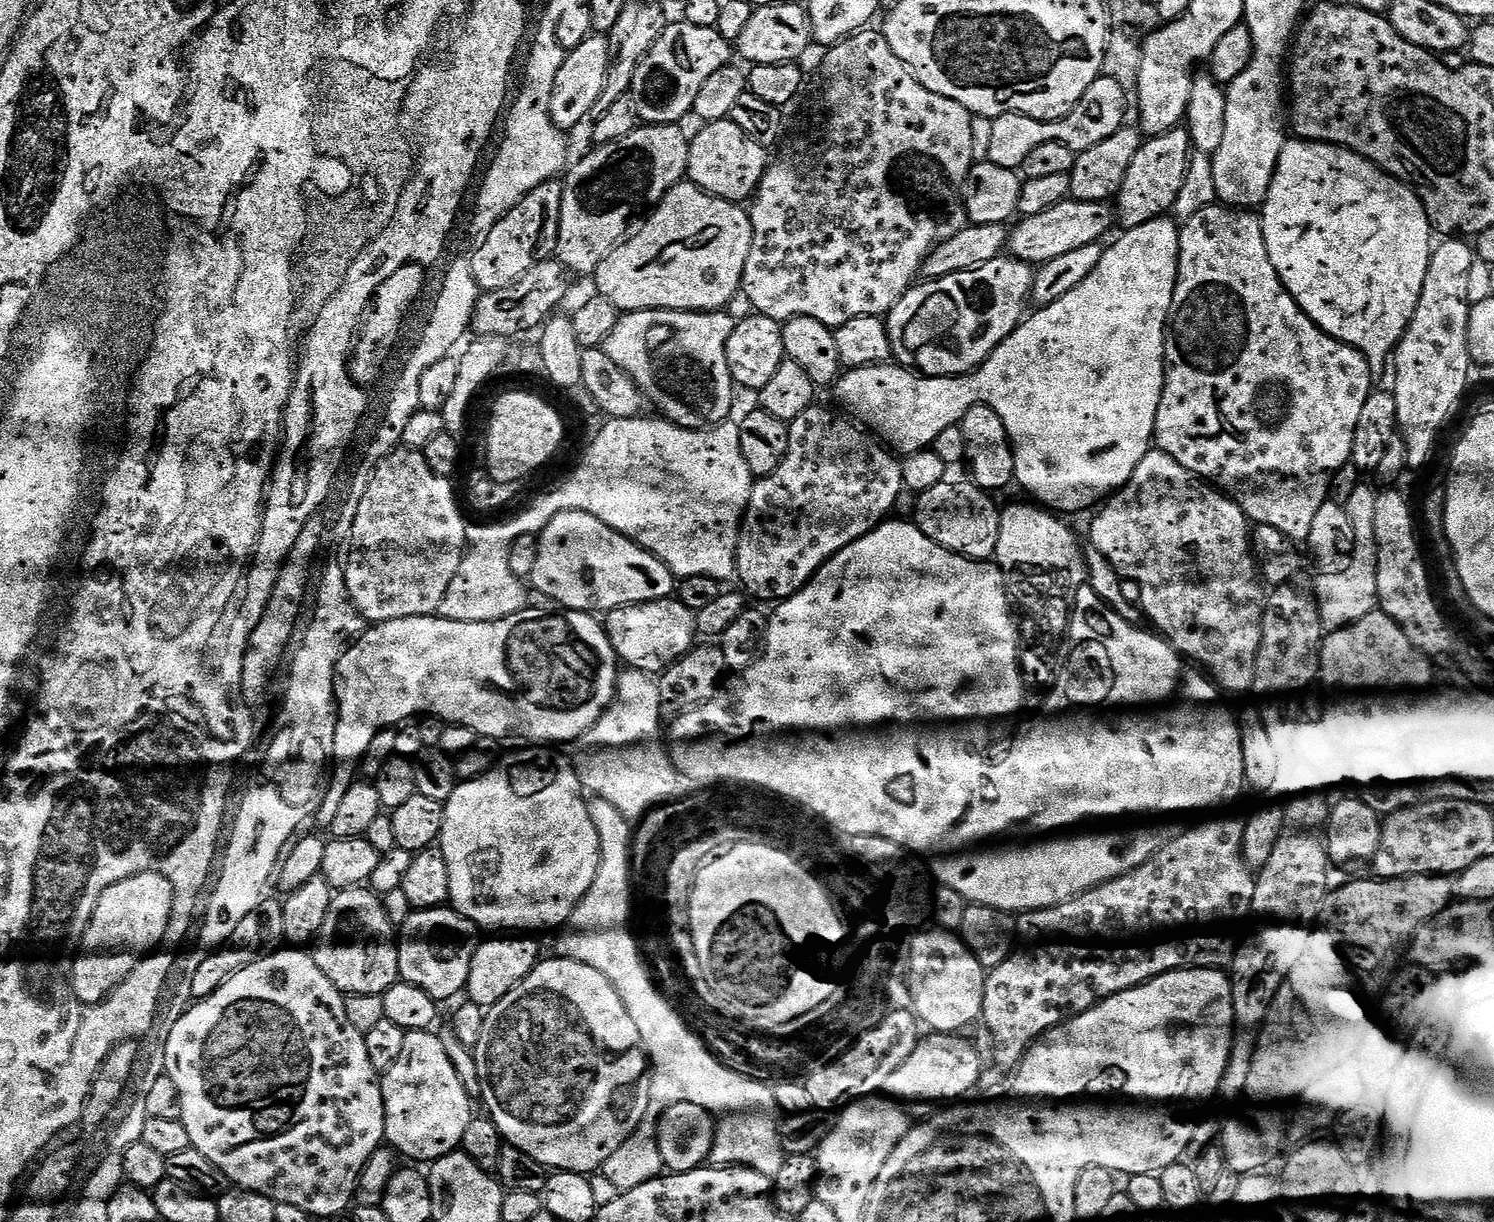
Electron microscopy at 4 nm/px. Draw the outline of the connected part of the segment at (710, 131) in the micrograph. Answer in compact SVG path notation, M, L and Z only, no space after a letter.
M730 118L707 121L701 128L704 129L693 135L688 145L687 179L712 196L733 202L747 201L759 189L760 179L768 168L769 149L758 146L758 142Z

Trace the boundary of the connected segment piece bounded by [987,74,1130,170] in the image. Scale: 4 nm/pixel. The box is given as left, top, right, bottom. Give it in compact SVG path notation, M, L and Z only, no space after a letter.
M1101 74L1097 80L1090 82L1086 94L1078 98L1075 106L1061 120L1035 120L1021 112L1007 112L997 116L990 126L987 161L1004 168L1019 169L1026 154L1030 154L1034 146L1042 146L1042 142L1062 142L1070 146L1073 152L1082 153L1090 146L1098 146L1098 142L1106 142L1110 134L1125 127L1124 115L1128 112L1128 100L1130 104L1129 93L1122 86L1118 86L1114 78Z

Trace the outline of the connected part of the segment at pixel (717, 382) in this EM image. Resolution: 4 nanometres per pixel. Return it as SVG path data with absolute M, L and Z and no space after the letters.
M644 308L640 312L625 312L605 338L605 354L627 374L649 401L656 403L661 417L681 428L707 428L723 424L732 412L734 381L726 358L728 335L734 327L731 316L720 310L711 312L679 312L669 308Z

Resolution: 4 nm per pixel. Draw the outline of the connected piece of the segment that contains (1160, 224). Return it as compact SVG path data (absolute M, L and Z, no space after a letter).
M1164 214L1153 216L1152 220L1142 222L1140 226L1134 226L1133 228L1121 231L1121 236L1112 245L1109 246L1108 244L1103 249L1101 261L1098 262L1097 268L1080 285L1074 286L1072 290L1058 298L1052 304L1043 305L1039 310L1036 310L1040 312L1034 313L1032 317L1029 315L1023 323L1017 326L988 355L988 359L979 368L958 376L925 376L915 370L897 366L892 362L866 364L847 369L837 379L834 385L837 398L849 408L847 411L861 425L869 424L869 426L864 426L871 429L889 449L895 450L900 454L911 454L931 449L938 436L946 431L946 429L959 425L963 421L964 415L975 404L988 404L1004 419L1008 438L1012 441L1012 451L1016 454L1015 483L1017 485L1020 483L1026 491L1040 496L1039 503L1041 505L1047 506L1049 509L1055 510L1060 514L1068 514L1064 512L1080 512L1083 508L1090 507L1095 502L1096 495L1099 492L1108 494L1113 490L1123 488L1134 474L1138 462L1142 462L1142 458L1154 444L1156 415L1158 414L1160 399L1164 393L1164 373L1166 371L1164 362L1164 333L1168 326L1168 317L1172 311L1172 299L1174 298L1174 290L1176 289L1178 262L1180 261L1180 228L1175 219L1172 219L1173 221L1168 219L1172 218Z

